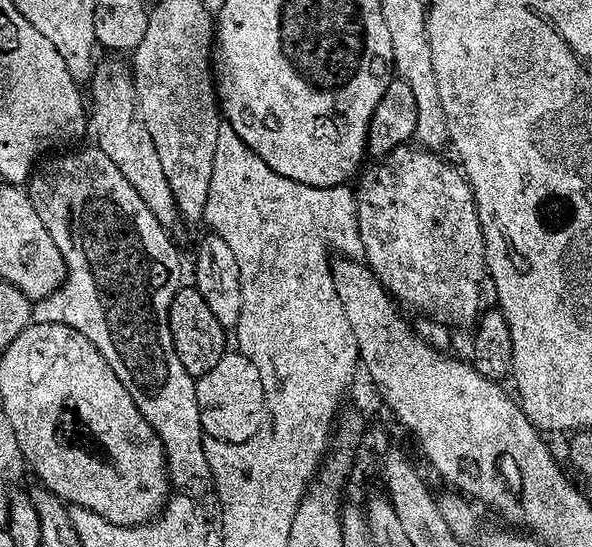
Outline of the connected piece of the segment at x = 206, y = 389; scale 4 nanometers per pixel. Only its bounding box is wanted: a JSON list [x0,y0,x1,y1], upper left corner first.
[196,351,268,444]

